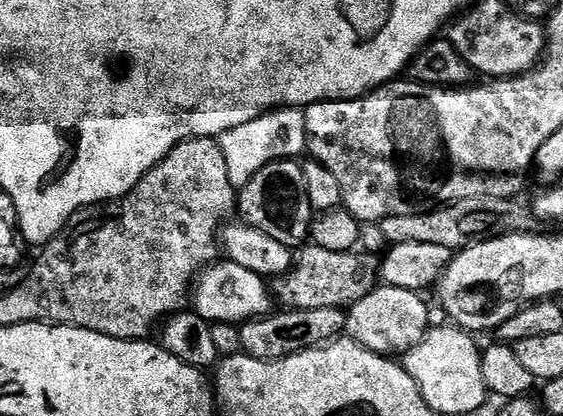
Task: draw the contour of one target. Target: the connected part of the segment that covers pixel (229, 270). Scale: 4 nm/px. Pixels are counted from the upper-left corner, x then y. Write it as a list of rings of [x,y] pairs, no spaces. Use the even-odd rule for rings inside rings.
[[[224,259],[223,264],[212,262],[194,277],[193,291],[189,300],[193,307],[194,315],[208,325],[231,324],[242,326],[249,320],[258,320],[272,315],[272,297],[269,293],[269,284],[266,279],[253,270],[245,270],[245,266],[237,266],[229,259]]]

